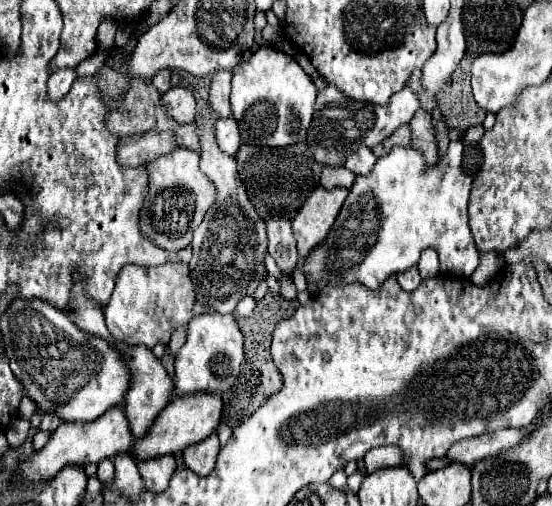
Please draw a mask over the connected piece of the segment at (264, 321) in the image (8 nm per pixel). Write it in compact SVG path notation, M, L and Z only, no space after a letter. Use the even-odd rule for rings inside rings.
M268 292L254 308L254 312L248 316L248 318L242 318L242 316L236 316L236 322L240 326L240 332L244 334L244 366L240 370L240 378L238 382L222 394L224 398L224 418L222 422L230 424L230 426L236 426L240 424L244 418L248 418L256 408L260 408L260 404L272 396L274 392L280 390L282 386L282 376L278 372L278 368L274 366L272 358L270 358L270 336L272 336L272 330L274 326L280 322L280 320L286 320L290 318L296 308L300 304L296 300L284 300L282 296L274 294L274 292Z

